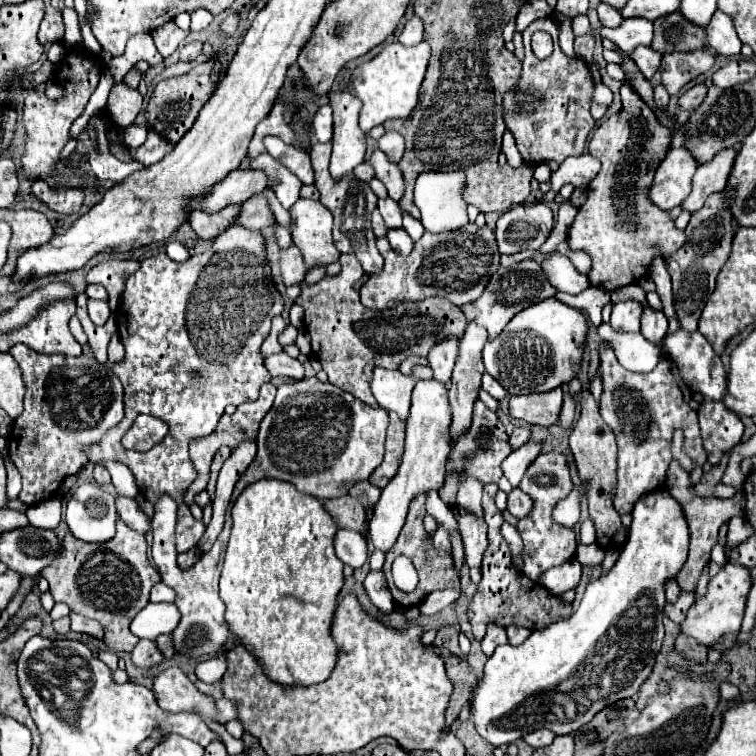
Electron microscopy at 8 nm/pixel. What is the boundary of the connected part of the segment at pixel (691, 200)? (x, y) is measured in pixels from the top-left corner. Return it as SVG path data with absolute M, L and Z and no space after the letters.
M727 147L727 149L721 149L719 153L715 153L715 157L711 161L701 163L693 175L693 191L681 203L681 207L695 213L697 209L701 209L701 205L705 203L705 197L709 193L725 189L735 157L737 157L737 151Z

